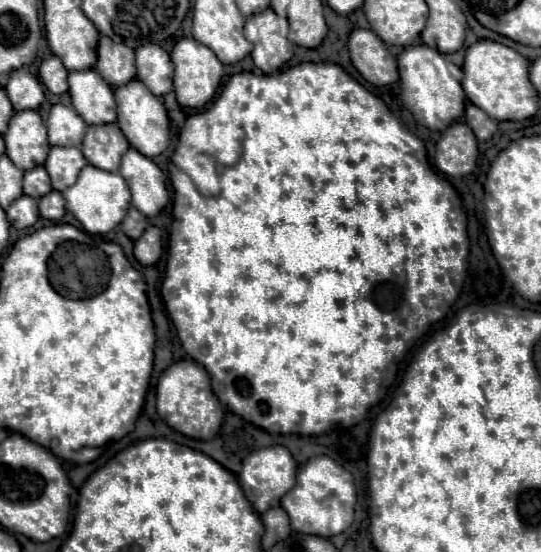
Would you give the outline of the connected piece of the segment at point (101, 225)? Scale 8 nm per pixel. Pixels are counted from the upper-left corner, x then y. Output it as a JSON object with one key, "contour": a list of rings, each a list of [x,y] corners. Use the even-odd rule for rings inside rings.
{"contour":[[[85,165],[81,169],[77,183],[67,187],[63,191],[63,197],[65,197],[67,211],[73,213],[75,219],[83,225],[83,229],[93,235],[103,235],[103,233],[109,233],[111,229],[115,229],[123,221],[123,217],[129,209],[129,201],[131,201],[129,187],[127,187],[125,179],[121,179],[119,173],[109,173],[109,171],[97,169],[93,165]]]}

